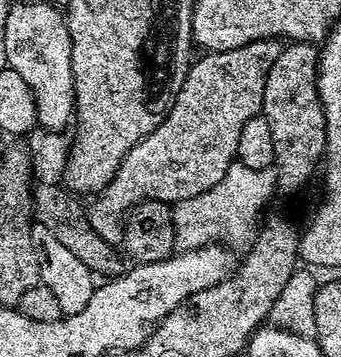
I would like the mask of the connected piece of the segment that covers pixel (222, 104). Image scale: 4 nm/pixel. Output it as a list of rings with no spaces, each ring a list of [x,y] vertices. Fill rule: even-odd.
[[[277,40],[248,42],[239,48],[202,53],[202,58],[190,65],[183,80],[183,88],[179,88],[175,104],[169,109],[163,124],[159,124],[155,132],[151,132],[139,144],[135,144],[131,152],[125,154],[113,179],[88,203],[90,226],[103,240],[114,246],[120,243],[125,235],[123,219],[138,202],[159,200],[176,204],[191,200],[191,196],[199,196],[215,188],[215,184],[227,176],[227,168],[233,166],[237,157],[239,132],[243,132],[243,124],[261,114],[263,88],[267,88],[267,72],[271,72],[271,64],[275,64],[281,49],[282,43]]]

